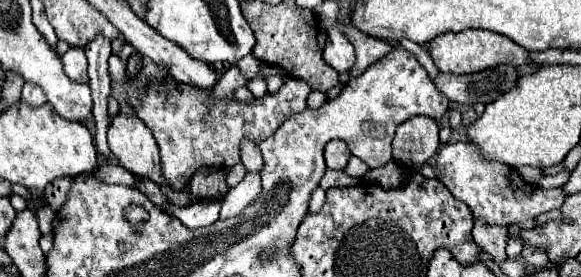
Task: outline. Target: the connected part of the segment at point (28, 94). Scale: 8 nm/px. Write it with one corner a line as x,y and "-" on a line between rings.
26,83
22,89
20,101
28,103
30,107
40,107
40,105
44,105
44,93
40,91
40,87
32,87
30,83

